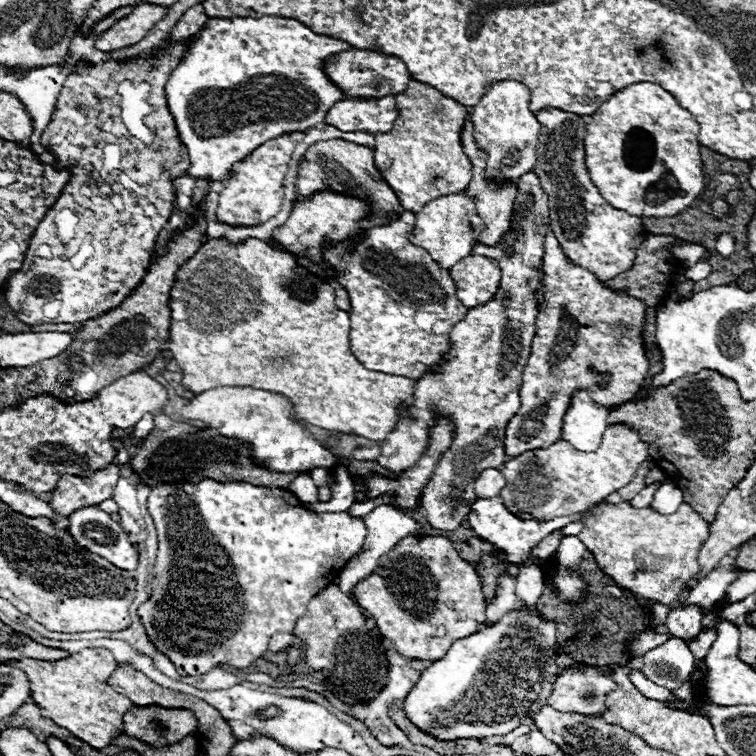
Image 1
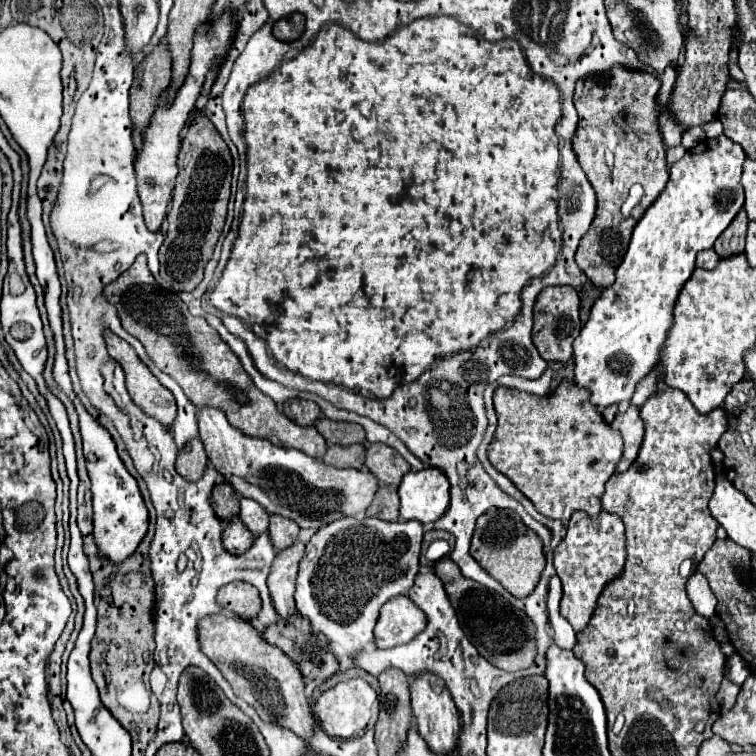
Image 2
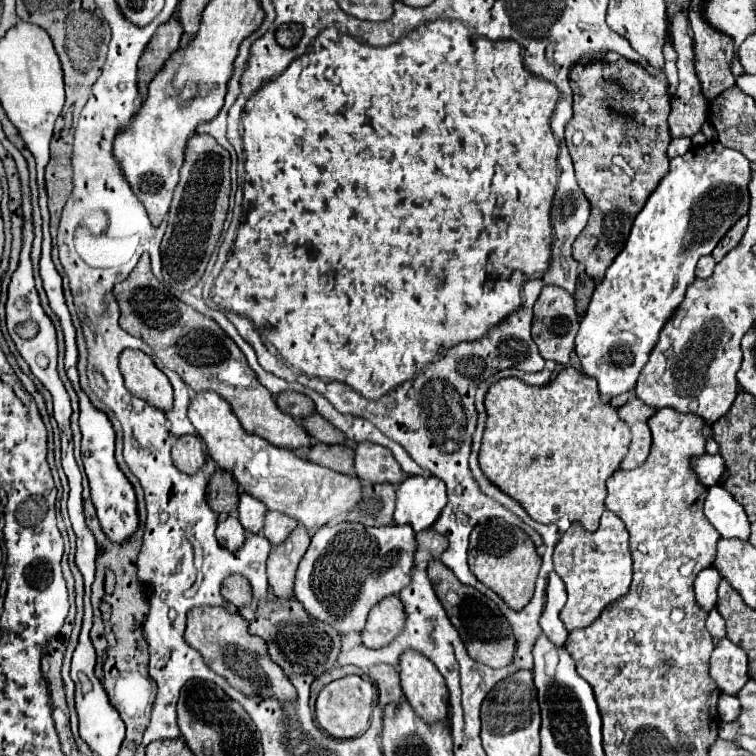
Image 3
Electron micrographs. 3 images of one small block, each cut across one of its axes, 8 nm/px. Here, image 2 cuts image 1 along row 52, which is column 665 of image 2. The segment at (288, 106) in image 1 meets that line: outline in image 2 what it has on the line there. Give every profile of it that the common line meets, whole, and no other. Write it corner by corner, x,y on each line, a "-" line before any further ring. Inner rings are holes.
724,134
714,140
702,140
692,150
688,150
682,160
670,166
666,188
634,226
626,256
616,268
616,282
608,286
594,302
588,322
582,326
578,338
574,340
574,382
592,392
590,400
596,408
602,410
610,404
630,400
636,384
658,364
660,348
666,340
668,328
674,322
674,302
682,286
694,272
696,254
712,248
716,238
728,228
728,224
744,206
744,188
740,184
744,160
746,154
742,146
730,142
730,138
726,138

